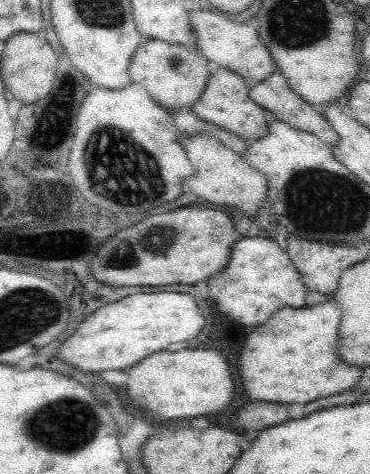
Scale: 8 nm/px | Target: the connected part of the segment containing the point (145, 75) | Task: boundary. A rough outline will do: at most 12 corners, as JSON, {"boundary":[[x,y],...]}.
{"boundary":[[145,39],[131,81],[164,109],[190,108],[211,78],[197,50]]}

